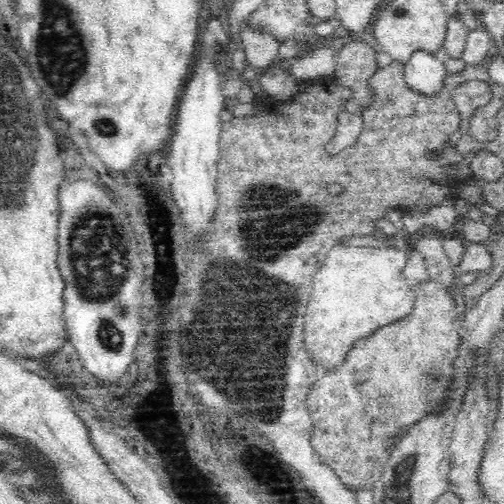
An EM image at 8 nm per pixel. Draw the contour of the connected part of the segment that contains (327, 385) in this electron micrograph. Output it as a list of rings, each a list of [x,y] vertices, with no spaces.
[[[430,280],[426,284],[414,286],[413,289],[415,292],[415,307],[408,318],[402,318],[402,320],[398,320],[398,322],[394,322],[394,324],[378,330],[374,336],[358,342],[358,346],[354,346],[354,350],[348,354],[346,362],[337,369],[321,375],[321,379],[314,383],[314,386],[308,393],[307,404],[313,418],[313,433],[311,438],[313,445],[319,452],[321,461],[331,466],[341,478],[344,486],[354,493],[357,490],[373,490],[374,484],[381,479],[385,464],[388,462],[396,443],[410,430],[411,426],[420,422],[424,417],[442,415],[452,407],[452,402],[450,402],[452,399],[450,399],[449,394],[451,393],[456,374],[454,360],[457,360],[459,357],[458,346],[460,346],[461,336],[458,336],[458,332],[463,331],[462,319],[454,311],[455,303],[450,297],[449,288]]]

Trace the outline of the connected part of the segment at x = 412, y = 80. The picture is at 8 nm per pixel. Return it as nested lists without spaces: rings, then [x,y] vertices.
[[[416,51],[403,65],[402,78],[406,86],[426,98],[439,95],[448,75],[443,59],[424,51]]]

